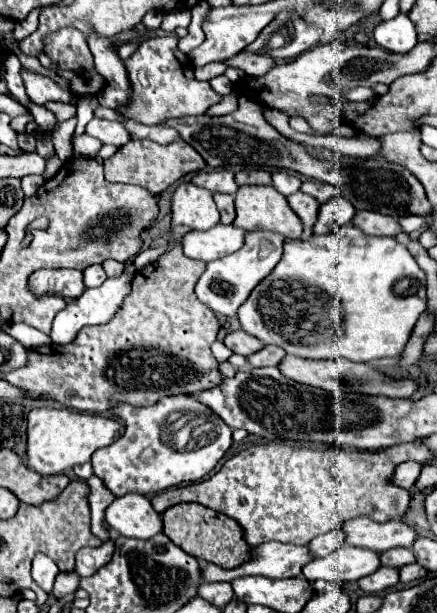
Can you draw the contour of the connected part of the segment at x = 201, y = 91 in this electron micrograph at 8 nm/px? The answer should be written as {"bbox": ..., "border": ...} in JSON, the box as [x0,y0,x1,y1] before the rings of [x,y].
{"bbox":[120,35,222,125],"border":[[[172,35],[140,43],[136,53],[126,61],[126,69],[132,81],[132,97],[128,107],[120,109],[120,113],[144,125],[156,125],[170,117],[202,115],[210,105],[222,101],[222,95],[216,93],[208,81],[198,81],[194,77],[194,67],[188,55],[178,49],[178,39]]]}

